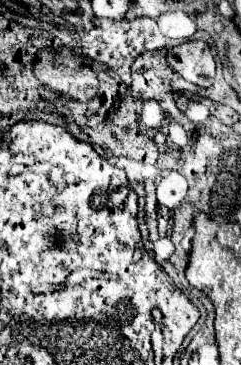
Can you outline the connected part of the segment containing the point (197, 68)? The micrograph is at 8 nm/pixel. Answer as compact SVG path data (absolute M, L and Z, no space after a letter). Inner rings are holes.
M185 41L167 51L169 67L183 79L209 87L215 77L215 59L205 41Z

